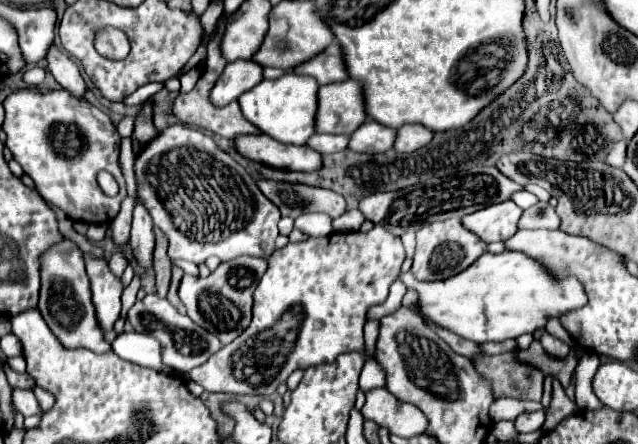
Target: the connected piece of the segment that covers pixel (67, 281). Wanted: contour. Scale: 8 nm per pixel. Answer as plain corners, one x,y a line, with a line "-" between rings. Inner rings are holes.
61,240
47,248
39,256
41,264
41,292
39,292
39,312
47,326
57,334
67,348
87,348
95,354
111,352
111,344
103,340
103,330
97,328
93,314
93,304
89,302
89,278
85,272
85,260
81,248
71,240

